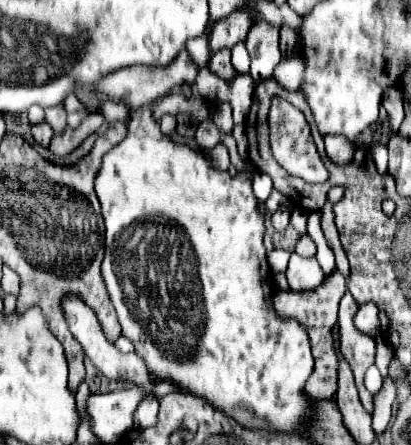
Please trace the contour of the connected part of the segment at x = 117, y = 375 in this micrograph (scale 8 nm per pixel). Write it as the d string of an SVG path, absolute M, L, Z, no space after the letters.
M65 295L63 301L61 301L61 309L63 309L63 317L65 317L67 325L69 325L69 331L71 331L73 337L81 343L81 347L83 347L85 355L89 357L89 361L91 361L105 377L113 377L113 379L119 379L119 381L131 381L131 383L135 383L137 387L141 387L141 389L153 393L155 397L165 397L165 395L169 395L169 393L173 393L173 391L183 391L183 393L185 393L185 389L177 387L177 385L175 385L173 381L169 381L169 379L155 381L155 379L151 377L151 373L149 373L145 361L143 361L137 353L125 355L125 353L121 353L113 343L109 343L109 341L105 339L103 331L101 331L101 325L99 325L99 321L97 321L97 315L93 313L93 309L87 307L77 295Z

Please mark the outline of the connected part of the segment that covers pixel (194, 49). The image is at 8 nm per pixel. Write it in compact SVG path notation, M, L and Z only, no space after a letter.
M201 35L201 37L197 37L197 39L191 39L191 41L187 43L187 53L195 59L195 63L197 63L199 67L207 65L207 61L209 61L209 47L205 47L205 37Z

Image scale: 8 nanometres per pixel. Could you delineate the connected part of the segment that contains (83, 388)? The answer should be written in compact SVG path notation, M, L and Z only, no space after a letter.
M82 382L75 394L77 408L81 417L85 417L85 405L90 394L89 386L85 382Z

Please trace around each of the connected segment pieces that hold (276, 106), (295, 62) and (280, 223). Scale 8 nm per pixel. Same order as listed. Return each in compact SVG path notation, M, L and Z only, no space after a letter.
M273 99L273 107L269 111L269 133L271 133L271 151L277 159L277 163L293 177L301 177L309 183L323 183L329 173L321 161L321 157L317 155L315 143L311 139L311 131L309 125L303 117L301 111L297 111L297 107L293 107L287 101L281 99Z
M283 59L273 71L277 83L287 91L297 91L301 85L301 59Z
M279 209L271 215L271 223L275 227L275 231L283 231L289 225L289 213L285 209Z

